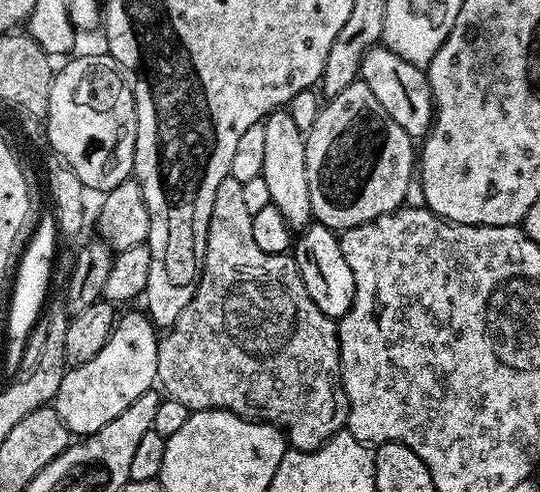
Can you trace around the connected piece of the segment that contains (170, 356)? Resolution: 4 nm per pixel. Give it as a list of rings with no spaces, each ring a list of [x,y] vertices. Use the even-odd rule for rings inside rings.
[[[230,175],[224,178],[224,182],[220,182],[220,187],[216,189],[216,198],[212,198],[212,218],[208,222],[206,257],[202,267],[202,277],[196,286],[196,294],[192,302],[184,306],[173,328],[159,339],[156,370],[158,371],[157,383],[161,391],[169,399],[184,402],[184,406],[188,406],[191,412],[219,408],[241,416],[244,420],[261,420],[263,424],[275,424],[277,428],[285,432],[289,447],[300,452],[311,452],[324,446],[336,433],[346,428],[346,415],[350,409],[350,403],[342,385],[342,363],[338,353],[338,325],[331,317],[324,314],[324,310],[320,310],[320,306],[316,306],[316,302],[312,302],[312,298],[308,298],[304,278],[300,278],[300,270],[296,266],[293,255],[268,254],[260,250],[260,246],[256,246],[256,241],[252,238],[252,216],[248,214],[248,206],[244,203],[244,186]]]

